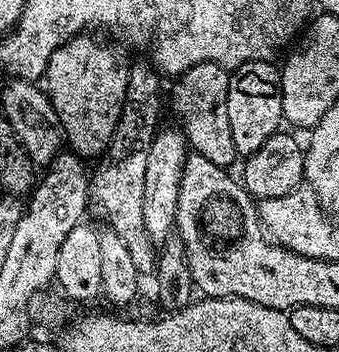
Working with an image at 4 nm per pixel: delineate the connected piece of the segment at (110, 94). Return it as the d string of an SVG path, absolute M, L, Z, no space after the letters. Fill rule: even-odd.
M81 34L68 40L54 54L50 54L50 62L42 77L43 87L48 94L48 101L60 119L63 139L67 147L81 158L88 156L103 157L112 143L112 135L118 126L118 118L122 114L122 106L126 98L129 65L124 64L120 52L111 48L104 40L95 40L95 35Z

